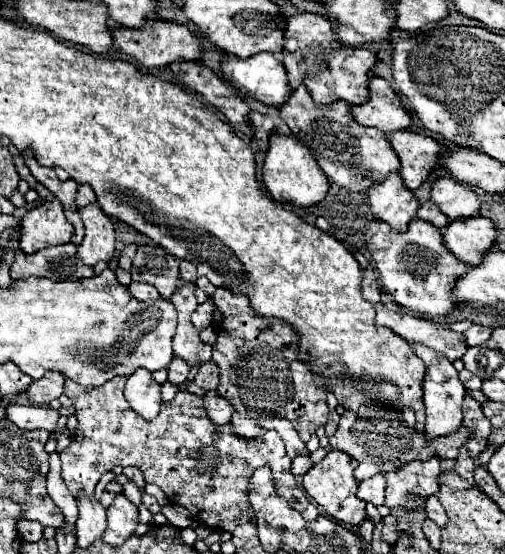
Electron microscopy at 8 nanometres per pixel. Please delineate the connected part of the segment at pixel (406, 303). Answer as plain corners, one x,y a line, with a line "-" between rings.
415,218
409,224
409,230
397,232
389,228
389,224
375,220
365,236
371,238
367,238
367,248
381,274
383,290
393,296
393,302
417,316
427,314
431,318
447,316
457,308
457,302
453,300
453,286
459,276
467,274
469,266
447,252
439,228

